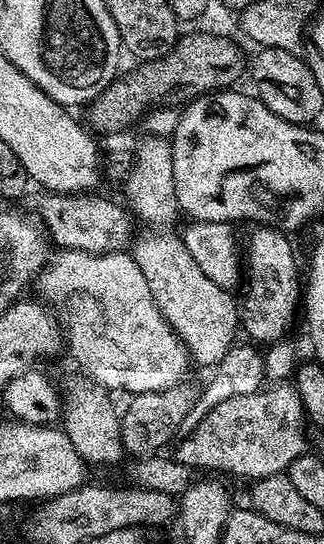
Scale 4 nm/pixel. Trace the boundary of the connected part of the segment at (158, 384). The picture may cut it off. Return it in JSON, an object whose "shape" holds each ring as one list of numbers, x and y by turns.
{"shape":[[81,249,58,251,35,277,36,295,51,309,63,333,63,344,82,368,84,375,95,384,108,388,110,393,150,392,167,390,182,383,191,367,191,359,183,341,164,320,159,306,151,296,143,273,128,251,89,253]]}

